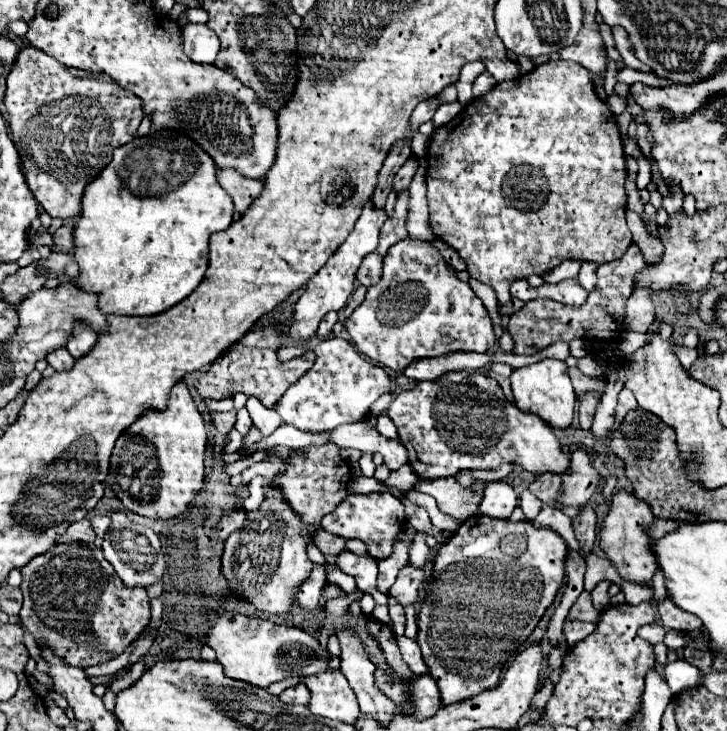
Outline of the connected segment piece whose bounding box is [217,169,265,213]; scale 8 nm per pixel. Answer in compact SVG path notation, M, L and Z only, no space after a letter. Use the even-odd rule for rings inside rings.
M219 169L217 179L219 179L219 185L231 195L231 199L235 203L235 209L239 213L247 211L247 207L261 195L263 185L265 185L263 181L247 179L243 175L235 173L233 169Z

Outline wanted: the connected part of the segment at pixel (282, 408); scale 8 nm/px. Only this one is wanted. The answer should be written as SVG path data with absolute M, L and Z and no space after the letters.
M323 339L313 351L317 355L315 365L295 385L291 385L273 407L285 423L309 433L333 431L343 423L363 421L369 415L373 401L377 401L377 397L385 391L391 391L387 371L365 359L347 339Z

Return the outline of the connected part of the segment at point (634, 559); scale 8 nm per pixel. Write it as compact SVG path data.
M619 489L613 495L611 511L601 527L601 549L607 553L607 557L617 567L619 575L625 581L649 583L655 569L657 569L655 553L651 549L651 537L647 533L647 529L653 525L653 521L655 521L655 515L653 515L651 505L647 501L627 493L625 489Z

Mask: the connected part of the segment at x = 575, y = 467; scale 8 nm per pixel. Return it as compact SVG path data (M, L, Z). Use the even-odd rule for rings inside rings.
M579 447L571 451L571 463L569 463L569 469L563 473L559 501L565 505L581 507L589 503L599 481L601 481L601 475L593 467L593 457Z

